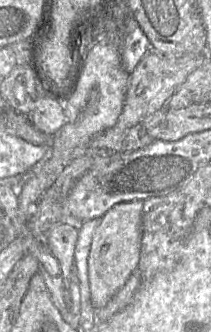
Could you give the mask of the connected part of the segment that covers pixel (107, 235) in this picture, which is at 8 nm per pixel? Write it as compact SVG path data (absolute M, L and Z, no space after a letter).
M143 201L123 202L113 206L96 228L87 261L91 302L95 309L104 307L138 268L142 236Z

